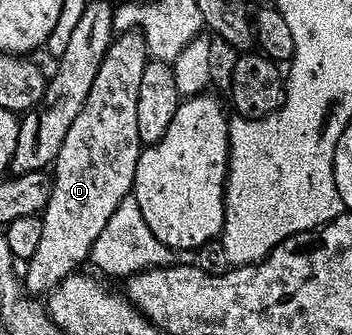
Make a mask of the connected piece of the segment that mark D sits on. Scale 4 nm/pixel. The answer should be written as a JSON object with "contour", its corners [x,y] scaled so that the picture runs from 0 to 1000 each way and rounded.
{"contour":[[[389,87],[338,99],[315,122],[295,179],[284,179],[284,215],[250,263],[250,299],[227,322],[182,430],[148,499],[142,594],[119,630],[114,728],[71,785],[68,866],[80,878],[128,881],[222,794],[256,767],[273,704],[295,693],[295,669],[330,633],[355,591],[372,588],[386,525],[386,490],[398,478],[409,427],[386,382],[386,299],[398,299],[398,236],[420,152],[412,110]]]}

